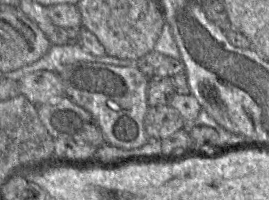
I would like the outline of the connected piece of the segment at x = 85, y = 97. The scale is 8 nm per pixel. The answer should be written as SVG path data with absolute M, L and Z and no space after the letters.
M80 61L67 66L58 75L63 83L65 96L93 116L106 144L122 149L134 149L148 142L144 118L149 108L149 79L137 67Z

